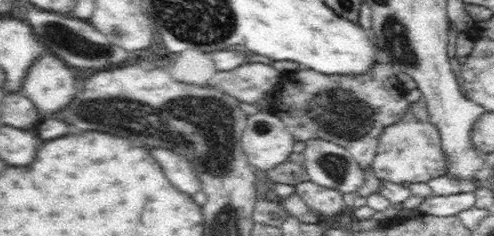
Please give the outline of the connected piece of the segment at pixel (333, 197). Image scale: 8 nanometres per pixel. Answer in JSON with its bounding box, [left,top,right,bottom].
[296,180,351,217]

